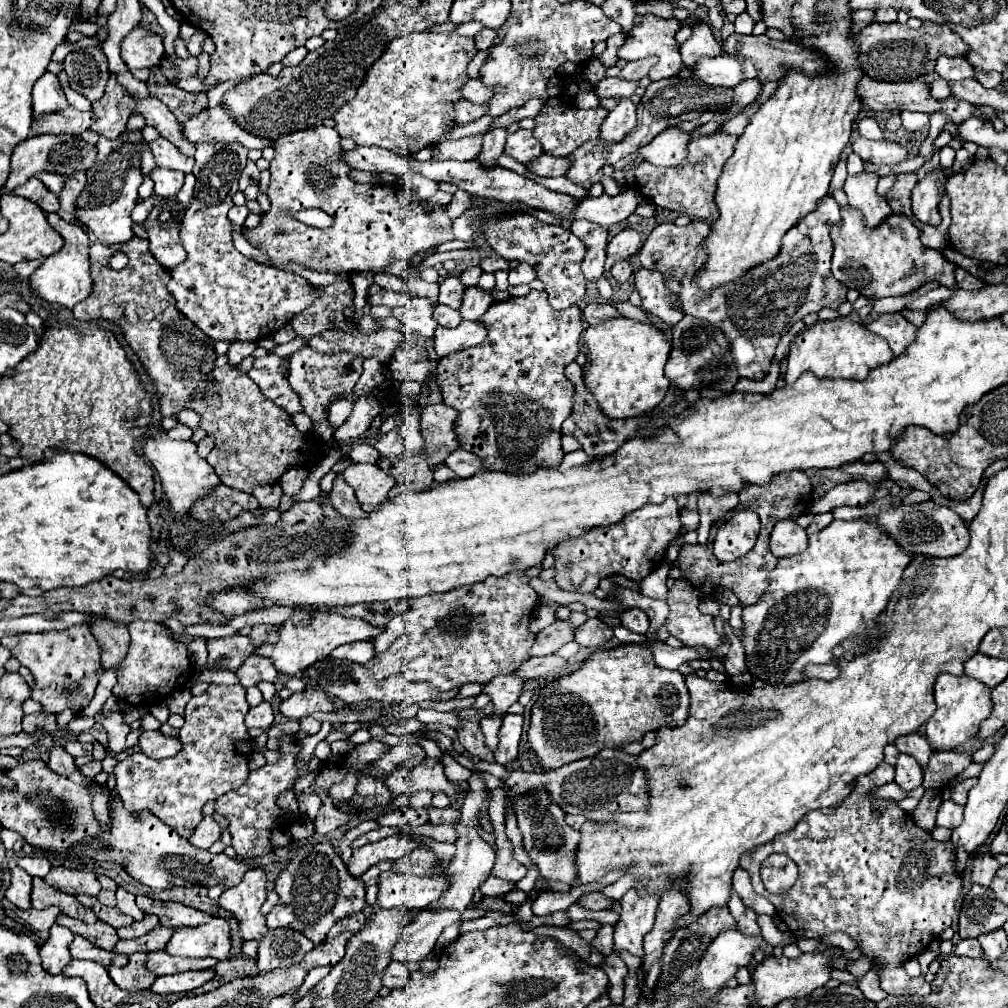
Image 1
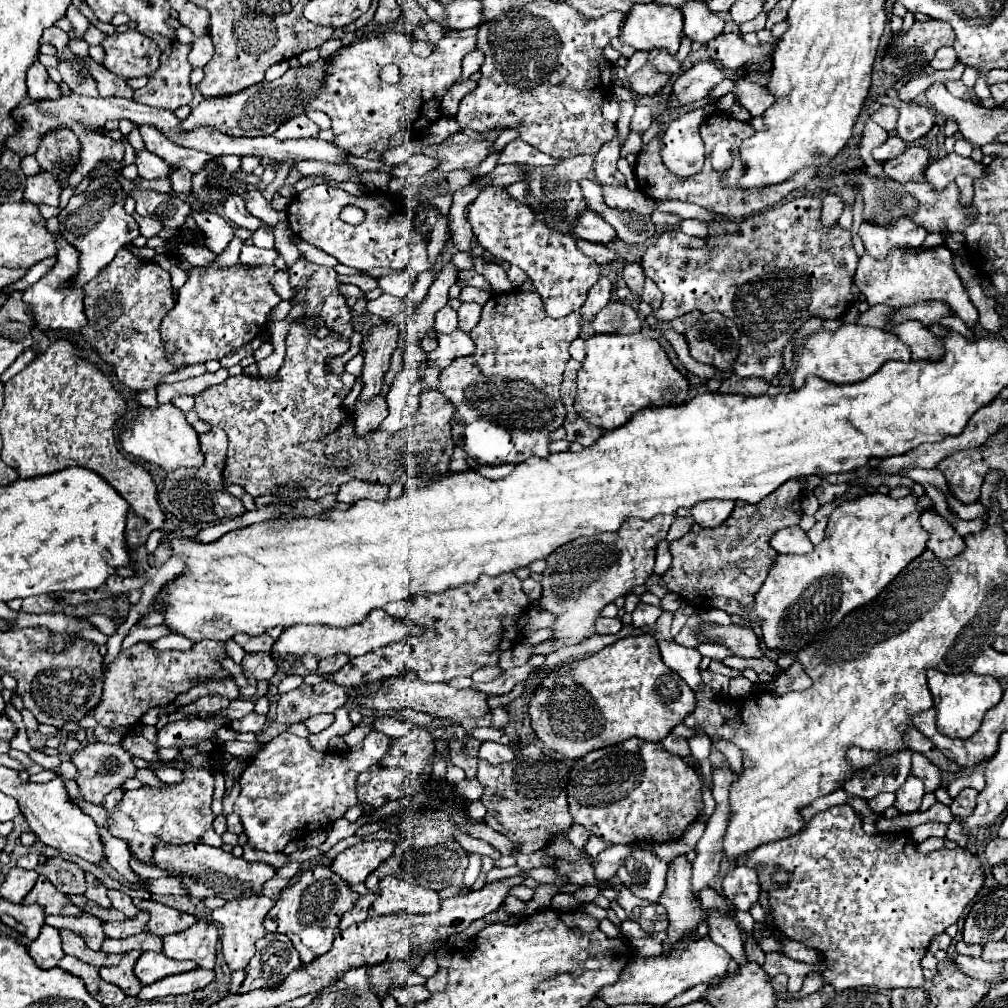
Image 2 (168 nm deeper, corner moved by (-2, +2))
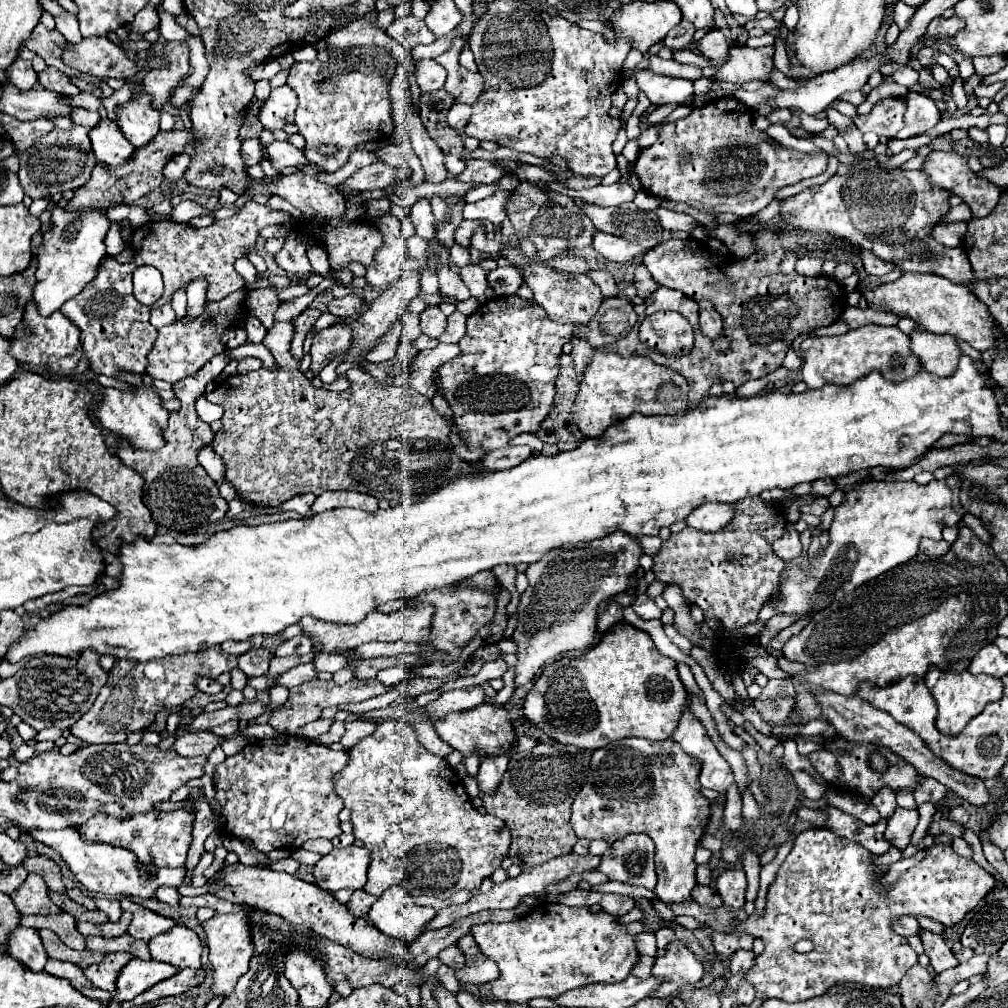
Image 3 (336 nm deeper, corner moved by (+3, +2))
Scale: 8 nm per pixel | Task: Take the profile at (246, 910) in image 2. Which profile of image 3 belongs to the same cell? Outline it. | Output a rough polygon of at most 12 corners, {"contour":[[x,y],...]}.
{"contour":[[251,912],[215,914],[213,992],[229,996],[255,954]]}

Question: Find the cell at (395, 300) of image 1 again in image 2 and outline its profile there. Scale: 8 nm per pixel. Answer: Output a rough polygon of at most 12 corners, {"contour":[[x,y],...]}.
{"contour":[[412,268],[390,272],[378,278],[386,294],[406,298],[416,272]]}

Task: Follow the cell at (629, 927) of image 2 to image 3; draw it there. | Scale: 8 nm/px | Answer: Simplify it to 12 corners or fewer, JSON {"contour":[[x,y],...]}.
{"contour":[[639,932],[637,952],[655,956],[655,936],[651,932]]}

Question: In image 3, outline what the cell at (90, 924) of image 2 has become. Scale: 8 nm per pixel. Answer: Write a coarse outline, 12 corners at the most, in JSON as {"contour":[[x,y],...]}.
{"contour":[[67,912],[23,916],[21,924],[55,930],[69,948],[85,950],[85,936]]}

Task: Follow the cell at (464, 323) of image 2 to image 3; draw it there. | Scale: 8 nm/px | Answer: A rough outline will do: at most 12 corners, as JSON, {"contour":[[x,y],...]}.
{"contour":[[455,310],[439,342],[459,342],[467,330],[467,316]]}

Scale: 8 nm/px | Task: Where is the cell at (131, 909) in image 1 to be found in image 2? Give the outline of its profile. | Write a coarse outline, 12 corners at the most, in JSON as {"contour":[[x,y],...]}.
{"contour":[[108,890],[108,898],[126,918],[134,918],[138,908],[120,890]]}

